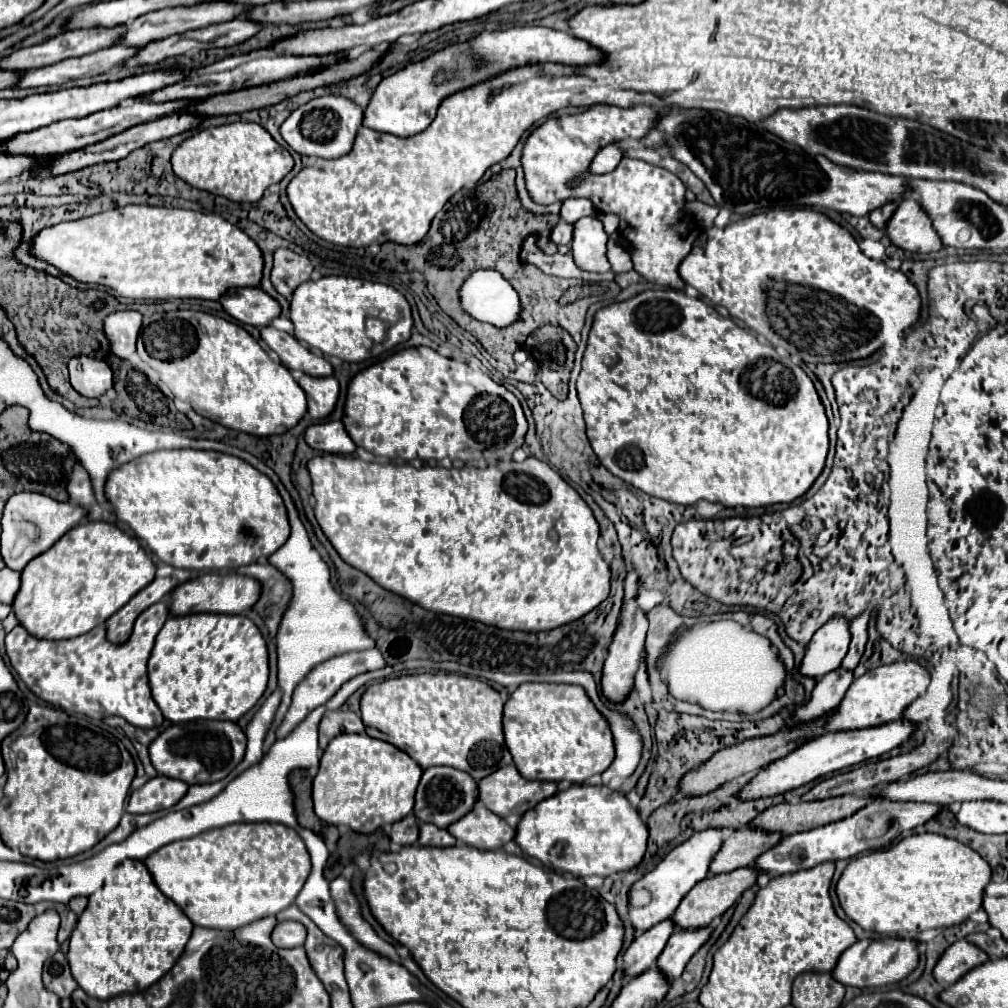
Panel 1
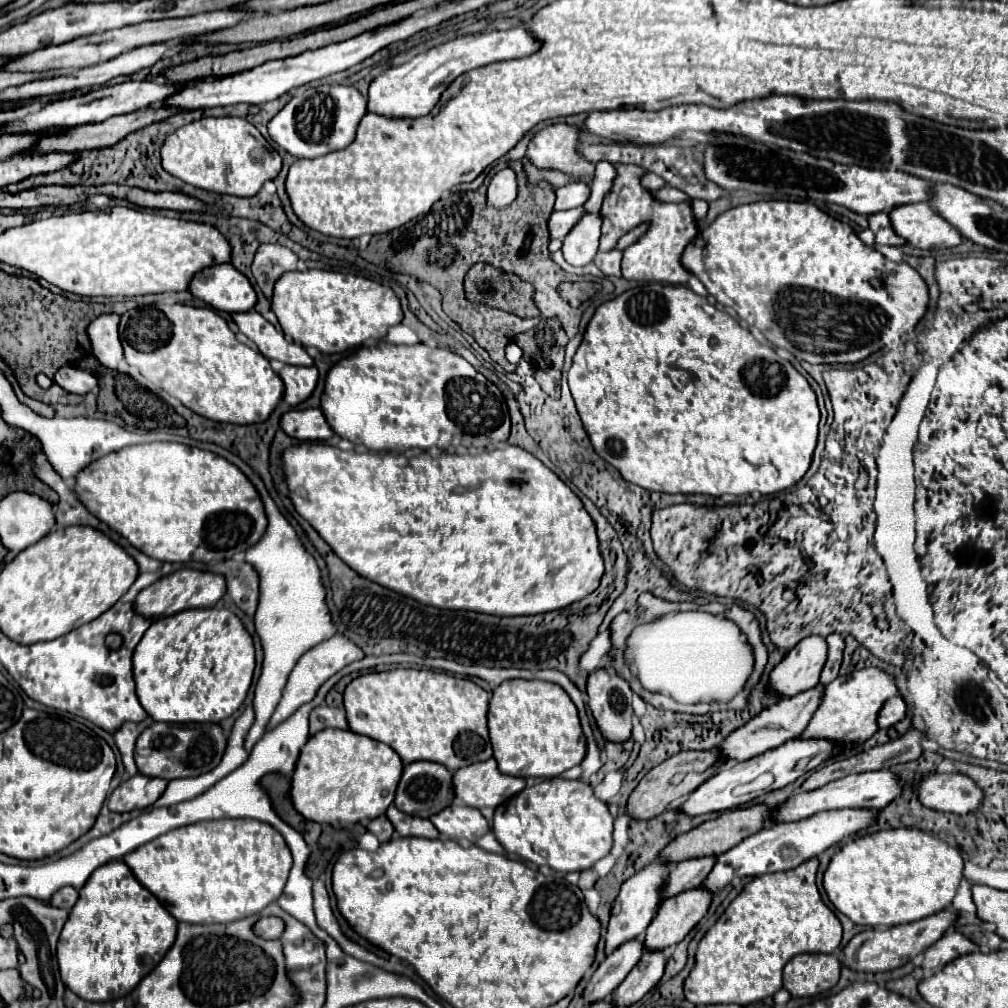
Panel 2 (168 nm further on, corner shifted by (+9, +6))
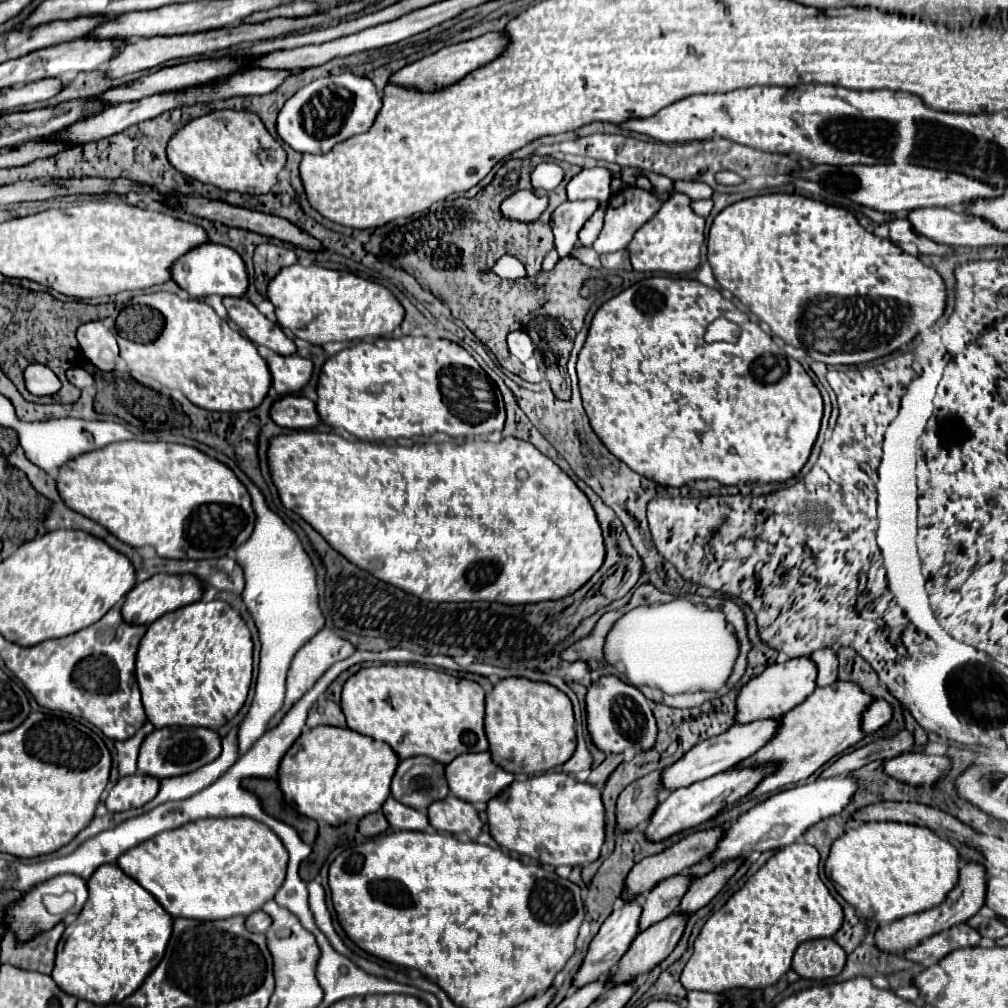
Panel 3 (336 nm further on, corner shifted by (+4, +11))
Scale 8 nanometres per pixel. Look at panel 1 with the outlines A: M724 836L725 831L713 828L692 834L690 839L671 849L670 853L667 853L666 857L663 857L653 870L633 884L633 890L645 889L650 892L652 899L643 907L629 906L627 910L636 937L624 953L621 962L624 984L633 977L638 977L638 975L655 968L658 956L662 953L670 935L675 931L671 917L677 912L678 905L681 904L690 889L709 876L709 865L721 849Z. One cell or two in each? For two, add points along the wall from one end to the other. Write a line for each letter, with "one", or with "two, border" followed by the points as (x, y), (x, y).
A: two, border (670, 920), (664, 919), (636, 936)

